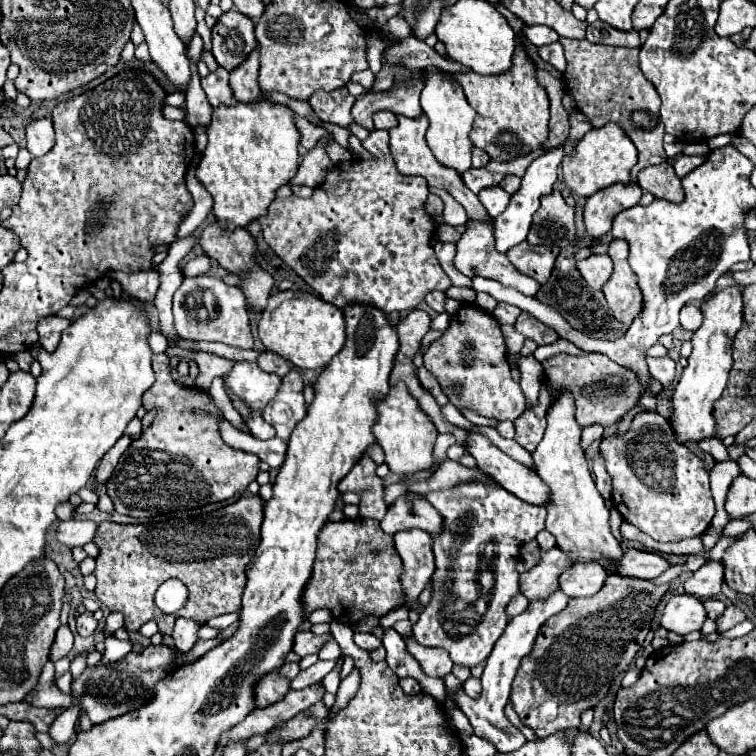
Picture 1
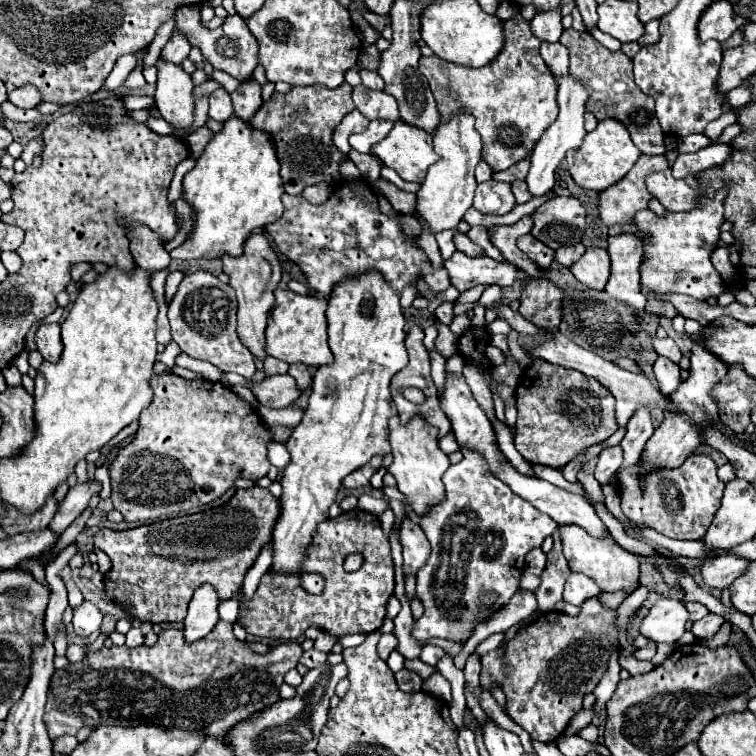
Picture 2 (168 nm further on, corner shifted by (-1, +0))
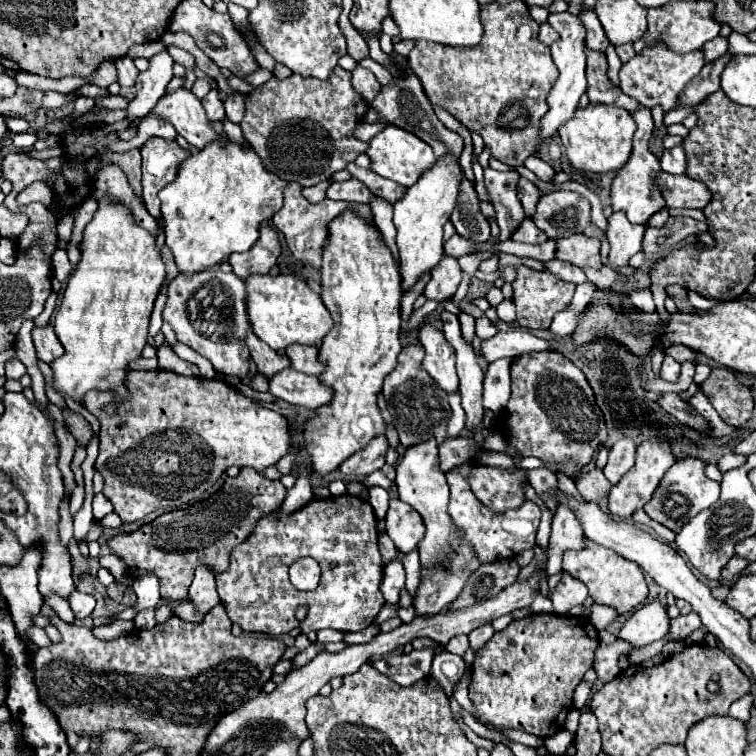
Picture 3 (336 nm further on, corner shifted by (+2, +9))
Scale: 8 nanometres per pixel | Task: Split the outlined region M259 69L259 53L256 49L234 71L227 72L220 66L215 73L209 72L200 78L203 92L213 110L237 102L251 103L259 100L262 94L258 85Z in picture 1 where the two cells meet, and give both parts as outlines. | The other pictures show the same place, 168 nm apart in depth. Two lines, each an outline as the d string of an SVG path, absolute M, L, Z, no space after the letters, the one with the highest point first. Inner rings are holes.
M256 49L239 67L230 72L229 86L236 101L251 103L261 98L262 89L258 85L259 69L259 53Z
M218 67L215 73L210 73L203 78L200 78L201 87L207 97L207 100L213 107L213 110L219 106L235 105L235 97L233 97L233 90L229 86L230 72Z

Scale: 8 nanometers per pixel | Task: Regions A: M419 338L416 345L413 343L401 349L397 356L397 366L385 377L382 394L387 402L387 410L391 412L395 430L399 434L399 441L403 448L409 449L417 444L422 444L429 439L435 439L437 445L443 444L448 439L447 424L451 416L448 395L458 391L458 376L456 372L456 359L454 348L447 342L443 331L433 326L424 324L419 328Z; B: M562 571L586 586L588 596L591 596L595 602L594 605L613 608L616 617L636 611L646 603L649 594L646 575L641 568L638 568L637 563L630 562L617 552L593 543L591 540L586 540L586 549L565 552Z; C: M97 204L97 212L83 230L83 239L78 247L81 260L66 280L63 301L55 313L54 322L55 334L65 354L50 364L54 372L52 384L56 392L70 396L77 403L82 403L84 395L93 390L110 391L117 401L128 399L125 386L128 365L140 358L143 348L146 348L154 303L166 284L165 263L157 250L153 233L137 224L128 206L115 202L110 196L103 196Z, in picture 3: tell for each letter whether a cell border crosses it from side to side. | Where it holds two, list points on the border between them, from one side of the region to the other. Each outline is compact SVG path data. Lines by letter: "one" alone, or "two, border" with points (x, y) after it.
A: two, border (419, 343), (423, 350), (422, 367), (448, 394)
B: one
C: one

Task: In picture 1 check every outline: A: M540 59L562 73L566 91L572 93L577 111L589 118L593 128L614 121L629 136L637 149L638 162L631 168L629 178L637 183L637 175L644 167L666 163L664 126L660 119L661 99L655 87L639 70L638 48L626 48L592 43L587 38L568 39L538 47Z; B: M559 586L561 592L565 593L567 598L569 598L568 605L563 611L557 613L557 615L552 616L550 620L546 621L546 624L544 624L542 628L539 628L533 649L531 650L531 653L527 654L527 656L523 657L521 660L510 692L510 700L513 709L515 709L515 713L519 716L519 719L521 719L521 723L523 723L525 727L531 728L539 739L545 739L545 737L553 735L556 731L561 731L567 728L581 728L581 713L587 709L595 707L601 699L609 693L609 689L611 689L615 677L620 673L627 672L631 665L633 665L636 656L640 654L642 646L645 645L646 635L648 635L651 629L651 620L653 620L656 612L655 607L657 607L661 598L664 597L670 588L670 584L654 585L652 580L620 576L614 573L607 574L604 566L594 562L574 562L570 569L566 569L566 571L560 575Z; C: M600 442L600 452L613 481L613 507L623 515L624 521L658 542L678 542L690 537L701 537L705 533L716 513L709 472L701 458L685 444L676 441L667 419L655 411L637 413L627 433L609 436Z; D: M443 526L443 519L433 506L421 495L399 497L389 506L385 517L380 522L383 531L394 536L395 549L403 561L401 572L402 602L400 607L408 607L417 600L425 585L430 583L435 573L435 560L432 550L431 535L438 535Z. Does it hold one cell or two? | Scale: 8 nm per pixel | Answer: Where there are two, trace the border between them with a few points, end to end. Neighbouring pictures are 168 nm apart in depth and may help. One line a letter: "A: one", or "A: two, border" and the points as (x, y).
A: two, border (558, 41), (562, 46), (563, 55), (566, 60), (563, 74)
B: two, border (608, 574), (600, 589), (592, 595), (571, 597), (569, 599)
C: one
D: two, border (393, 535), (398, 530), (406, 529), (409, 526), (422, 528), (430, 535)

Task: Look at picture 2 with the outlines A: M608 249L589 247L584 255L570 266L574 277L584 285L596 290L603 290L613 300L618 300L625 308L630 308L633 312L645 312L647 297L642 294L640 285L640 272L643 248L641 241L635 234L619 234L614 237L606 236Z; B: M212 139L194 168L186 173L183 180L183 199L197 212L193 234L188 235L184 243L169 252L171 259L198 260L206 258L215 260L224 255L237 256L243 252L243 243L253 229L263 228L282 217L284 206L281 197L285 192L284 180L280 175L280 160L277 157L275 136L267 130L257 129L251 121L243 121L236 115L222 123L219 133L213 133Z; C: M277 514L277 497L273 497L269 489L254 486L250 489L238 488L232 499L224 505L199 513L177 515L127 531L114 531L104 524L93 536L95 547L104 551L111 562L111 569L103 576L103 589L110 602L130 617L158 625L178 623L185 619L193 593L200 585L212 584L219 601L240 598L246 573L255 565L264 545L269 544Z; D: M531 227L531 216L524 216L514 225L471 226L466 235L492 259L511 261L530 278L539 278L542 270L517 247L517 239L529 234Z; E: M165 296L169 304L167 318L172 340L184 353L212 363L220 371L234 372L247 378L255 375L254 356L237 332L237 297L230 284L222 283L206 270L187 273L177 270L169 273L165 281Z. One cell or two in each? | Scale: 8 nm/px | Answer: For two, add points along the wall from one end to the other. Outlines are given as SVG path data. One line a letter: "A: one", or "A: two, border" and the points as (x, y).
A: two, border (607, 249), (610, 259), (610, 271), (603, 290)
B: one
C: one
D: two, border (487, 228), (488, 239), (505, 259)
E: two, border (186, 273), (180, 280), (173, 297), (168, 303)

